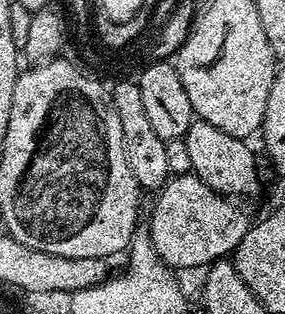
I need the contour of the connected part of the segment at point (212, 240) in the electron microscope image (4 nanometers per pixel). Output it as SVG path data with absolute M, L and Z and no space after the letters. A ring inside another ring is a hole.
M186 174L173 176L165 181L156 193L157 201L153 204L153 213L149 216L149 232L147 238L152 242L155 254L159 254L162 262L174 270L180 268L204 269L215 260L224 260L243 242L243 234L247 234L251 217L240 208L240 203L230 197L211 190L198 176Z

